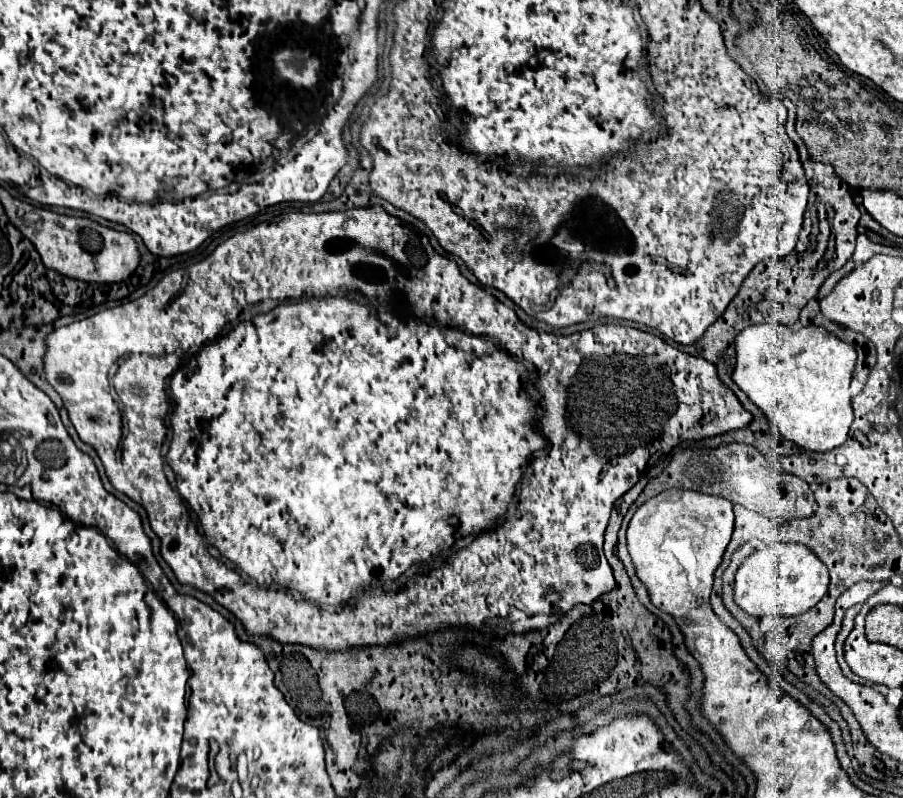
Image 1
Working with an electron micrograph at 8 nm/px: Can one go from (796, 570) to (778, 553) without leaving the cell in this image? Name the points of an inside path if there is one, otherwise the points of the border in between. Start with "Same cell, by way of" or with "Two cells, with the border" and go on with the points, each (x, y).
Same cell, by way of (788, 554)

